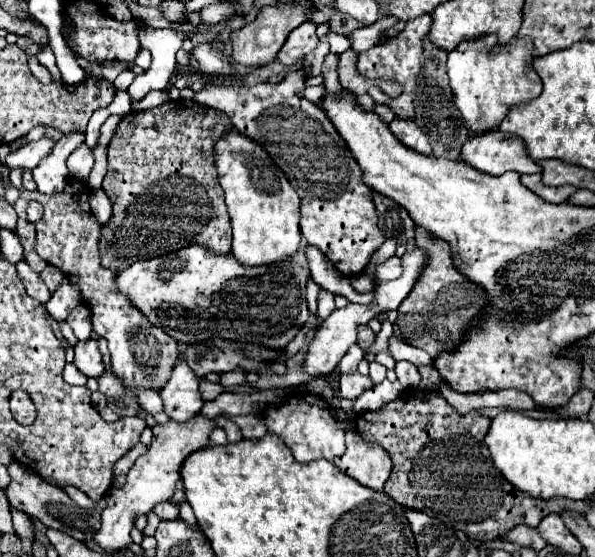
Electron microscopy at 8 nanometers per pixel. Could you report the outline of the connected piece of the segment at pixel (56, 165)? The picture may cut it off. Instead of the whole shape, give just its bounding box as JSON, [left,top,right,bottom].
[33,133,85,195]

